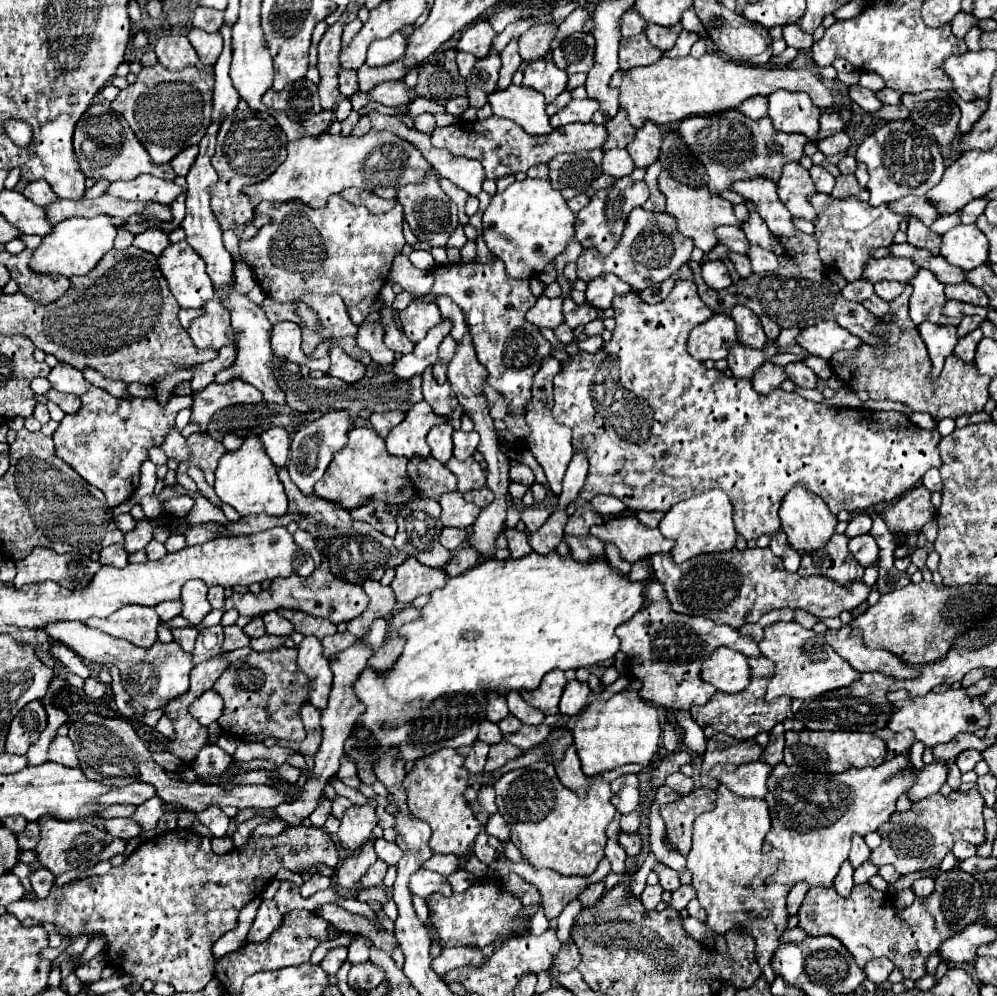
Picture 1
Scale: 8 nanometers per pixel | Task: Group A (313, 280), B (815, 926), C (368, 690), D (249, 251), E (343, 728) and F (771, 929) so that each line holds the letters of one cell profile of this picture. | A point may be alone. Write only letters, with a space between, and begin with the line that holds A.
A D
B
C
E
F

